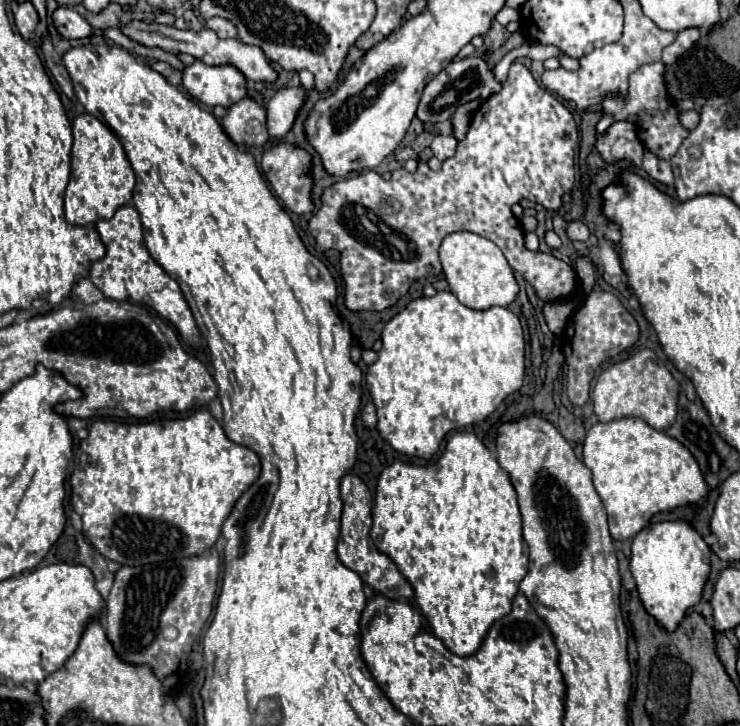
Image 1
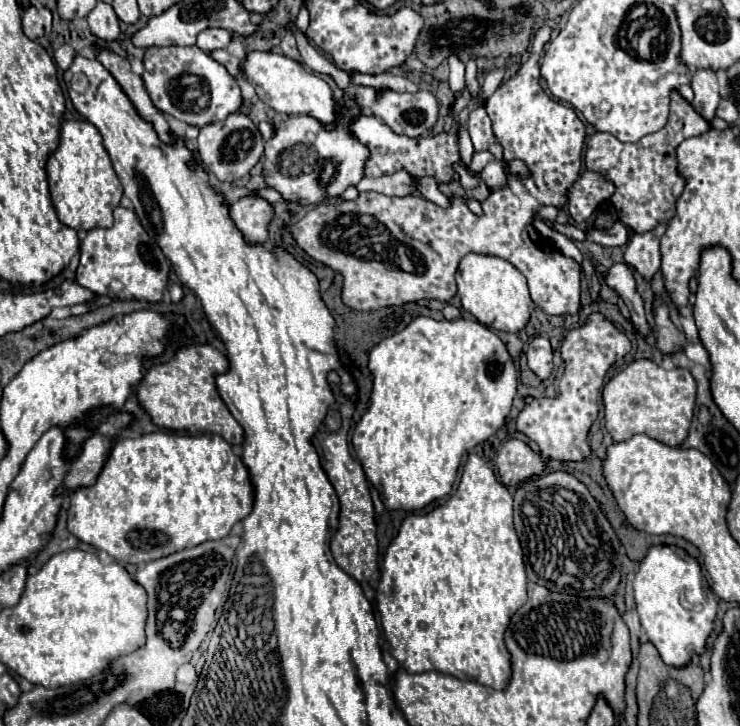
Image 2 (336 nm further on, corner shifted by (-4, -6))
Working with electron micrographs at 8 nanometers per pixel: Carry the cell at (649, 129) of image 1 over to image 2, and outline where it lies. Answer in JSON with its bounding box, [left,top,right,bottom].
[585,91,711,233]

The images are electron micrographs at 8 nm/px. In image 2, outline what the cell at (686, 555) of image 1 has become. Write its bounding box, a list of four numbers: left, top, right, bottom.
[633,545,717,667]

